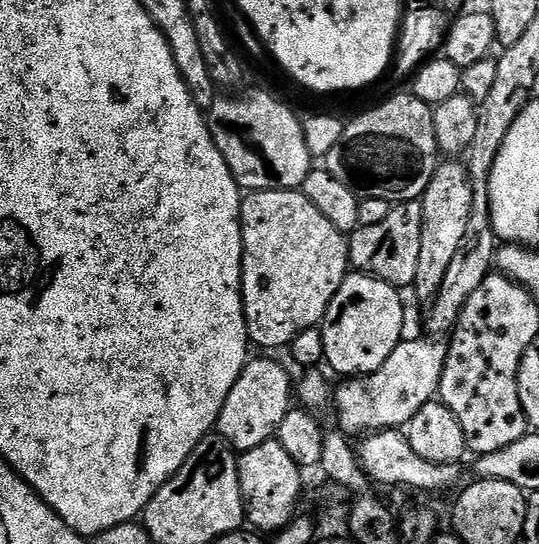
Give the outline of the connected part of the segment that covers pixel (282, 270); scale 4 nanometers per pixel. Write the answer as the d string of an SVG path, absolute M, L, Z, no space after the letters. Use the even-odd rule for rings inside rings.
M262 189L249 192L240 203L240 230L242 231L242 247L244 248L244 270L242 271L240 287L244 295L244 318L248 328L248 340L255 348L257 345L260 351L280 349L283 345L284 348L291 346L292 341L298 335L302 335L302 331L317 328L323 322L338 287L342 287L345 277L348 276L350 272L348 237L340 233L338 227L334 227L334 223L330 223L330 219L326 219L326 215L322 215L322 211L318 211L318 207L314 207L314 203L310 203L310 199L306 199L306 195L302 191L294 189Z

